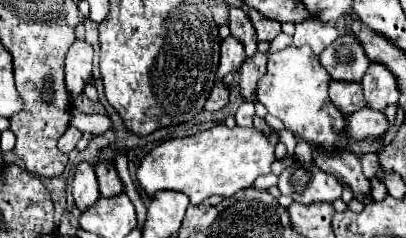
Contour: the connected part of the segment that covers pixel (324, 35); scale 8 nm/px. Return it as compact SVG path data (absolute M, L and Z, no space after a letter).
M306 19L296 25L294 45L310 45L312 51L320 55L340 35L342 35L342 25L336 27L334 23L320 23L318 19Z

